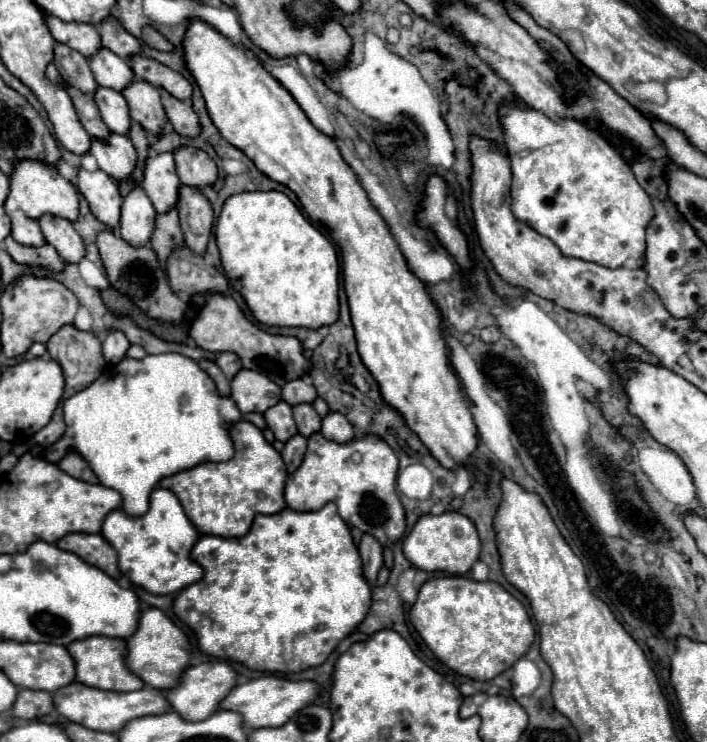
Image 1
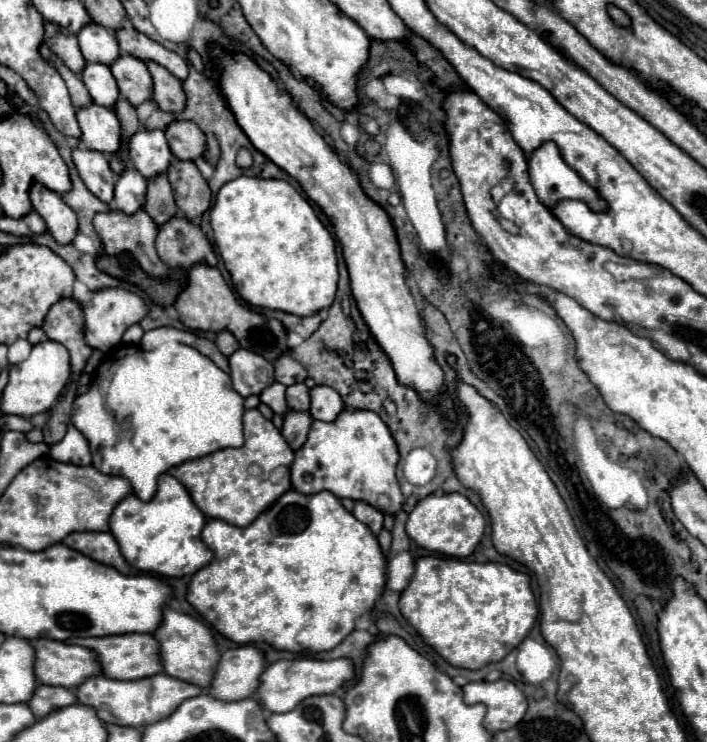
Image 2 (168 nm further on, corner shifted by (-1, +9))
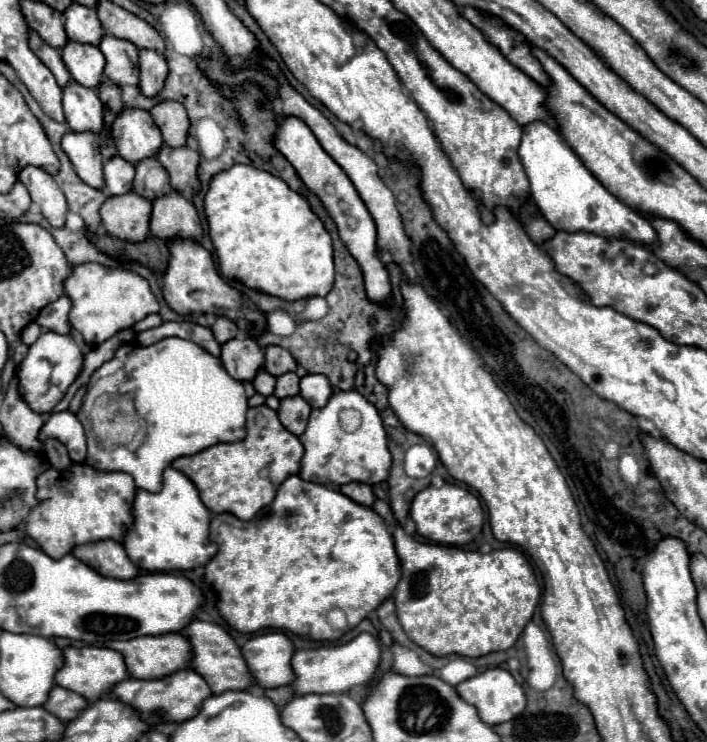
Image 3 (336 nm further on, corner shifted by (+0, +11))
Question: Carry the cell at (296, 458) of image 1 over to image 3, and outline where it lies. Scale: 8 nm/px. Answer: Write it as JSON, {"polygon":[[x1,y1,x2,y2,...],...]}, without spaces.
{"polygon":[[295,395,295,397,285,397,281,399,281,405,279,405,279,421,295,435,301,435,307,427,307,419,309,419,309,413,311,413,311,407,309,403,301,397,301,395]]}

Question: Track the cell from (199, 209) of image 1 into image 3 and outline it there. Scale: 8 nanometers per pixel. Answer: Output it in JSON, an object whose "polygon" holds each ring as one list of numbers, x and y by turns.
{"polygon":[[163,145,157,151,157,161,167,169,171,177,171,187,175,191,197,191,199,179,197,179,197,167,201,161,201,155,193,149,185,147,169,147]]}

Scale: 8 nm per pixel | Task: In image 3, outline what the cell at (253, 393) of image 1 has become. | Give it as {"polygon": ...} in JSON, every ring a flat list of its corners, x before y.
{"polygon":[[249,337,229,339,221,345,221,361,225,371,237,381,251,381,263,365,263,349]]}

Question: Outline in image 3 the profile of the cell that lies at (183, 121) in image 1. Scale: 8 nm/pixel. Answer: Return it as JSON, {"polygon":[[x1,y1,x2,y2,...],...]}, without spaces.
{"polygon":[[139,49,139,91,145,97,155,97,167,77,165,57,151,49]]}

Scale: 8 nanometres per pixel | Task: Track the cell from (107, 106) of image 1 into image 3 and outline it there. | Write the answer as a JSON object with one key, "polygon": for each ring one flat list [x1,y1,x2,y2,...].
{"polygon":[[67,41,65,47,61,49,61,59,69,69,71,77,85,87,95,89,105,79,103,77,105,57,101,57,101,51,95,45]]}

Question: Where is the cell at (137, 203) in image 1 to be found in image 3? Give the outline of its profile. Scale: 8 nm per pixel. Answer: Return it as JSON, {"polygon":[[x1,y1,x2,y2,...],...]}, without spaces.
{"polygon":[[115,155,103,163,103,177,105,177,105,193,107,195,123,195,131,191,133,185,133,165,123,157]]}

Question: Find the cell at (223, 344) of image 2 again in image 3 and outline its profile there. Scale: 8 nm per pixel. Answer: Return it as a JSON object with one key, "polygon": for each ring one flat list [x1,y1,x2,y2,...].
{"polygon":[[217,317,215,323,213,323,213,327,211,327,211,331,213,331,215,339,217,339,221,345,223,345,225,341,229,341,229,339,233,339,233,337,239,335,237,325,235,325,233,321,229,321,227,317]]}

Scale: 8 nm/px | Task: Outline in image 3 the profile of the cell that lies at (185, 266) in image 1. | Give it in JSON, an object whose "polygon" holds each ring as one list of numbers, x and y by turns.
{"polygon":[[171,191,153,201,151,235,161,239,193,239,201,241,201,221,195,205,179,191]]}

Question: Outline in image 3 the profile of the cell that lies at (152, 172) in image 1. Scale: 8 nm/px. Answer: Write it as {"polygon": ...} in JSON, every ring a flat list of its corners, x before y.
{"polygon":[[125,107,113,121,111,135,117,153,133,165,145,157,157,155,157,149,163,145,161,131,145,109]]}

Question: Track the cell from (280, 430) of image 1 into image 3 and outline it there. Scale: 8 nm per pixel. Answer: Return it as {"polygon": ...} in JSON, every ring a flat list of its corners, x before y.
{"polygon":[[259,369,255,379,253,379,253,387,257,389,257,393,261,395,273,395,273,389,275,389,275,377,269,375,265,369]]}

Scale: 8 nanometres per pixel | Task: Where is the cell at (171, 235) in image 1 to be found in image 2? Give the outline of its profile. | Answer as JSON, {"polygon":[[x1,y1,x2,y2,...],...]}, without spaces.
{"polygon":[[158,175,154,179,148,179,148,193,146,193,144,211,154,219,154,223,158,227,168,223,178,213,176,201,174,201,174,191,172,191,166,175]]}

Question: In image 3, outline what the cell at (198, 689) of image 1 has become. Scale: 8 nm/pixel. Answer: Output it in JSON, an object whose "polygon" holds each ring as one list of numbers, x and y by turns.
{"polygon":[[283,631,251,637,243,645,245,661,263,689,289,685,295,679,291,669,293,653,295,645]]}

